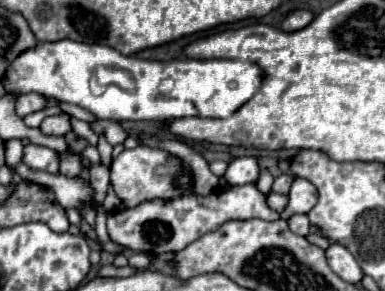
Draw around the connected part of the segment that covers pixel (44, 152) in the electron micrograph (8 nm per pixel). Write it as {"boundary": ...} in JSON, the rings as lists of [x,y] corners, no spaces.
{"boundary":[[[28,144],[24,148],[24,164],[28,164],[32,170],[46,170],[56,174],[58,172],[58,154],[46,146],[34,146]]]}

